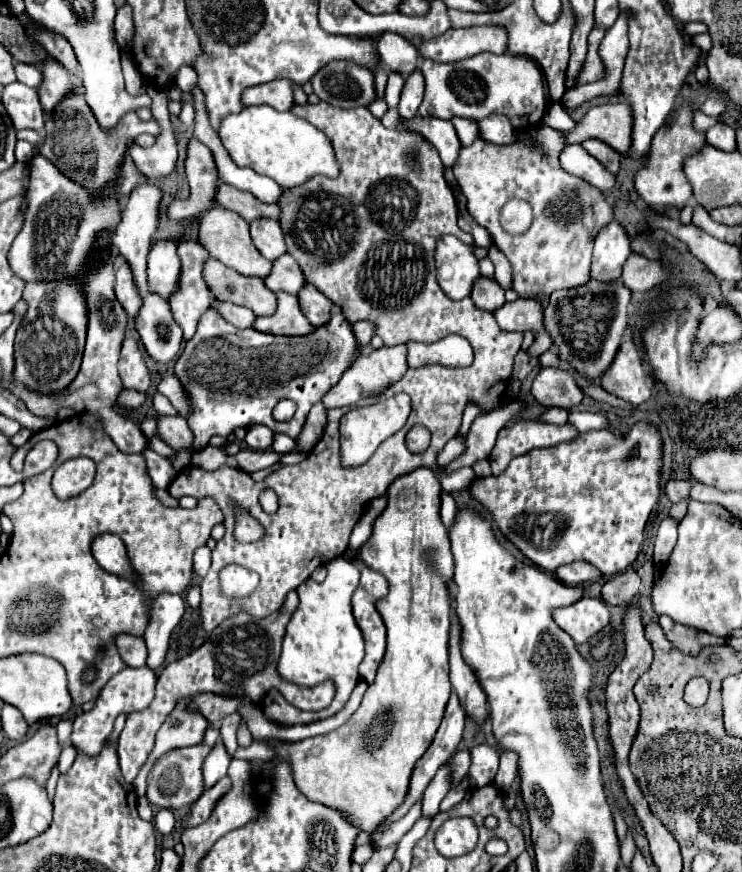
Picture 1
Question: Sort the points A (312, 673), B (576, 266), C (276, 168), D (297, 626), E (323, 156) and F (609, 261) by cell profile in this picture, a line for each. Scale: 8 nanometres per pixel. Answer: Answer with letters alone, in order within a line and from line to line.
A D
B
C E
F

